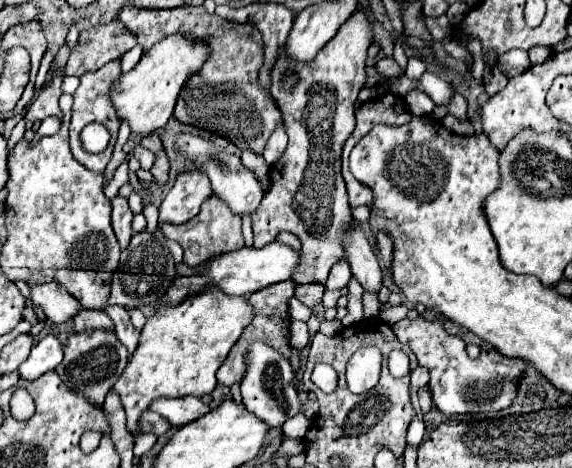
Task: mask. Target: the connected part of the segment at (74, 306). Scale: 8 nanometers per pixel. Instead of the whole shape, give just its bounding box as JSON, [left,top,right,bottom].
[31,282,83,324]

